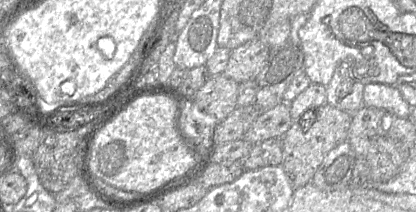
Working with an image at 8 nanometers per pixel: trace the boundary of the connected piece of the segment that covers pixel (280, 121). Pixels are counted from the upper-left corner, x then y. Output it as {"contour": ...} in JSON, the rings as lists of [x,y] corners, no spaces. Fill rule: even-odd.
{"contour":[[[281,102],[274,108],[261,112],[243,139],[251,144],[257,144],[269,138],[282,138],[292,123],[289,104]]]}

